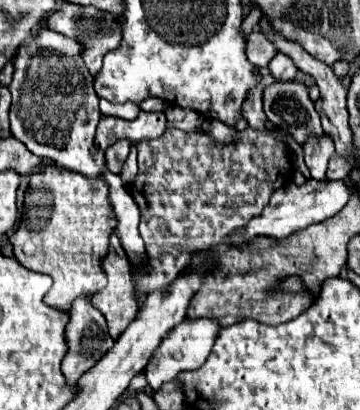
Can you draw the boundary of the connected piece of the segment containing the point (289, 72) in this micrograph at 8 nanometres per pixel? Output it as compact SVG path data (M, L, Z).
M277 54L271 62L269 62L269 70L271 70L271 76L275 80L295 80L295 74L297 74L297 66L293 64L293 60L285 54Z

